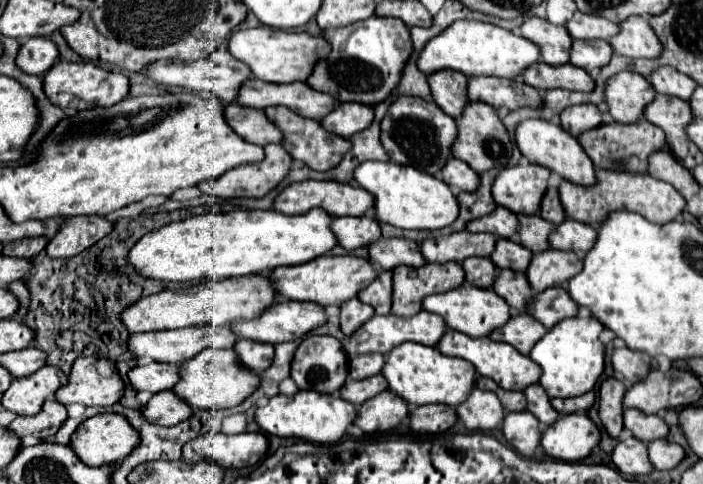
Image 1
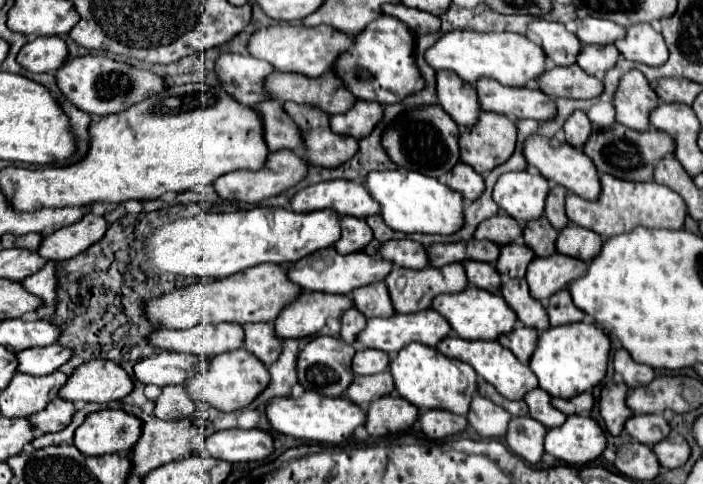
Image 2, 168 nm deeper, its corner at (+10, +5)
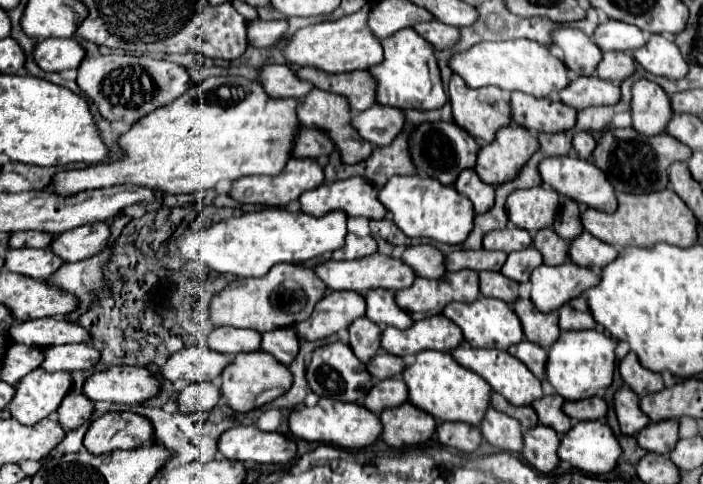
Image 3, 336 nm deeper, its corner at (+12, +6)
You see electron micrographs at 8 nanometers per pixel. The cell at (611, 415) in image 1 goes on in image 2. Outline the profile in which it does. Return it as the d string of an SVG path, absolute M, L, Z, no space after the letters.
M620 380L606 384L602 388L600 414L612 436L618 436L624 430L624 424L634 416L634 412L626 406L626 396L628 396L628 388Z

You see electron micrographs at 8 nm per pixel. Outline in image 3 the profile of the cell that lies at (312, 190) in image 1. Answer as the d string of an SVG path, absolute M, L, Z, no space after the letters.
M352 177L336 183L322 183L320 187L302 193L300 211L308 215L326 215L330 211L344 211L352 217L384 219L388 209L378 201L376 185L368 183L362 177Z

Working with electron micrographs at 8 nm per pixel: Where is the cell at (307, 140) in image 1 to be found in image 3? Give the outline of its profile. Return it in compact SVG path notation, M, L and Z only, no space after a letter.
M312 89L312 91L300 101L300 105L296 107L296 115L298 115L302 127L314 127L314 129L320 129L320 131L324 131L324 133L334 141L336 151L340 153L342 163L346 163L346 165L354 165L354 163L364 161L364 159L372 153L372 143L364 141L364 139L358 135L358 131L350 125L352 113L350 113L348 101L346 101L344 97L340 97L340 95L330 95L328 91Z

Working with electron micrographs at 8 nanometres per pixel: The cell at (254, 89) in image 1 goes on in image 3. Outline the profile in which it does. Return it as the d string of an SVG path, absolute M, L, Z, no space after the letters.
M300 67L296 71L296 77L306 79L316 89L346 97L352 113L360 113L360 111L364 111L364 109L368 109L370 105L376 103L374 83L372 83L372 77L370 77L368 71L352 71L352 73L330 75L330 73L324 73L320 69Z

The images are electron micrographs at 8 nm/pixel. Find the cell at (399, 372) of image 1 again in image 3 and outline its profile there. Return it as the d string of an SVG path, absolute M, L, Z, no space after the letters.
M420 351L416 361L402 371L402 379L408 385L408 401L418 409L430 413L442 421L462 421L468 425L480 425L484 411L490 405L492 387L470 369L458 365L450 353Z

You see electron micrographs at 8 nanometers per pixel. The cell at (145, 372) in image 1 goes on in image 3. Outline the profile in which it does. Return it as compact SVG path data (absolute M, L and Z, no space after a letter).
M198 343L172 353L160 367L160 377L172 383L178 379L186 379L192 383L214 381L220 375L222 367L226 367L230 361L232 357Z

